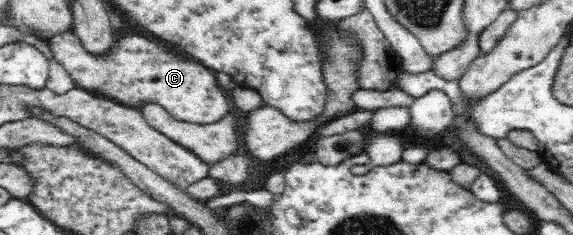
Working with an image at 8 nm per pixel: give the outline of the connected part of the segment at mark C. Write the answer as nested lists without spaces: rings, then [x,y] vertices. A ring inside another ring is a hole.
[[[63,32],[48,39],[54,58],[76,81],[77,86],[88,91],[101,90],[106,97],[112,97],[126,106],[139,107],[145,100],[163,106],[177,121],[213,125],[223,121],[231,113],[231,101],[216,84],[215,73],[187,61],[184,56],[155,45],[137,34],[115,38],[115,46],[107,59],[94,59],[80,48],[75,34]]]

